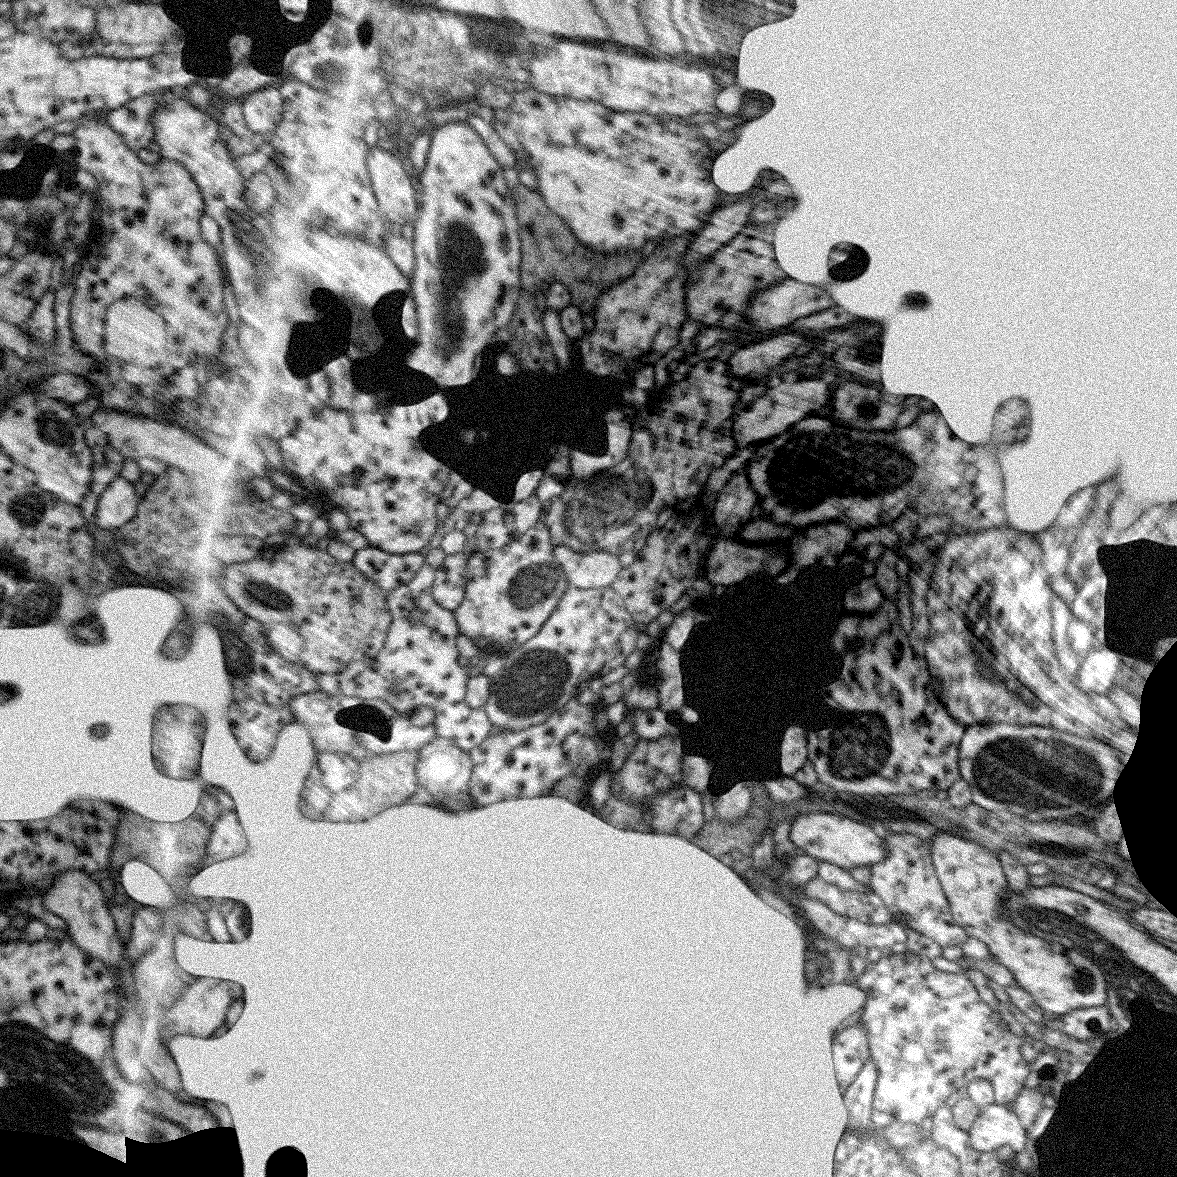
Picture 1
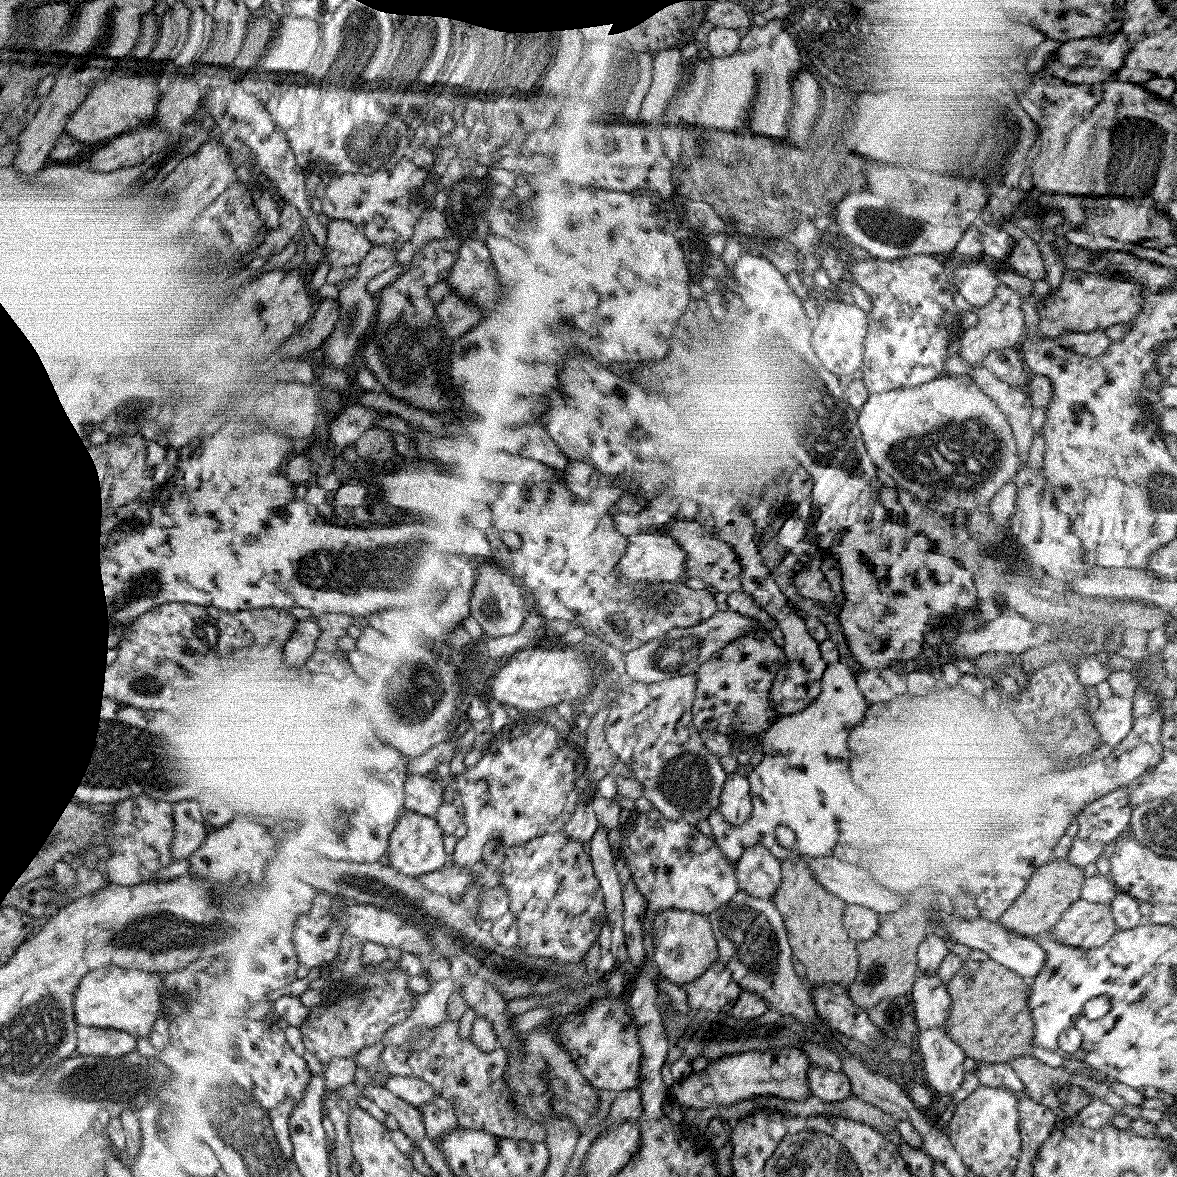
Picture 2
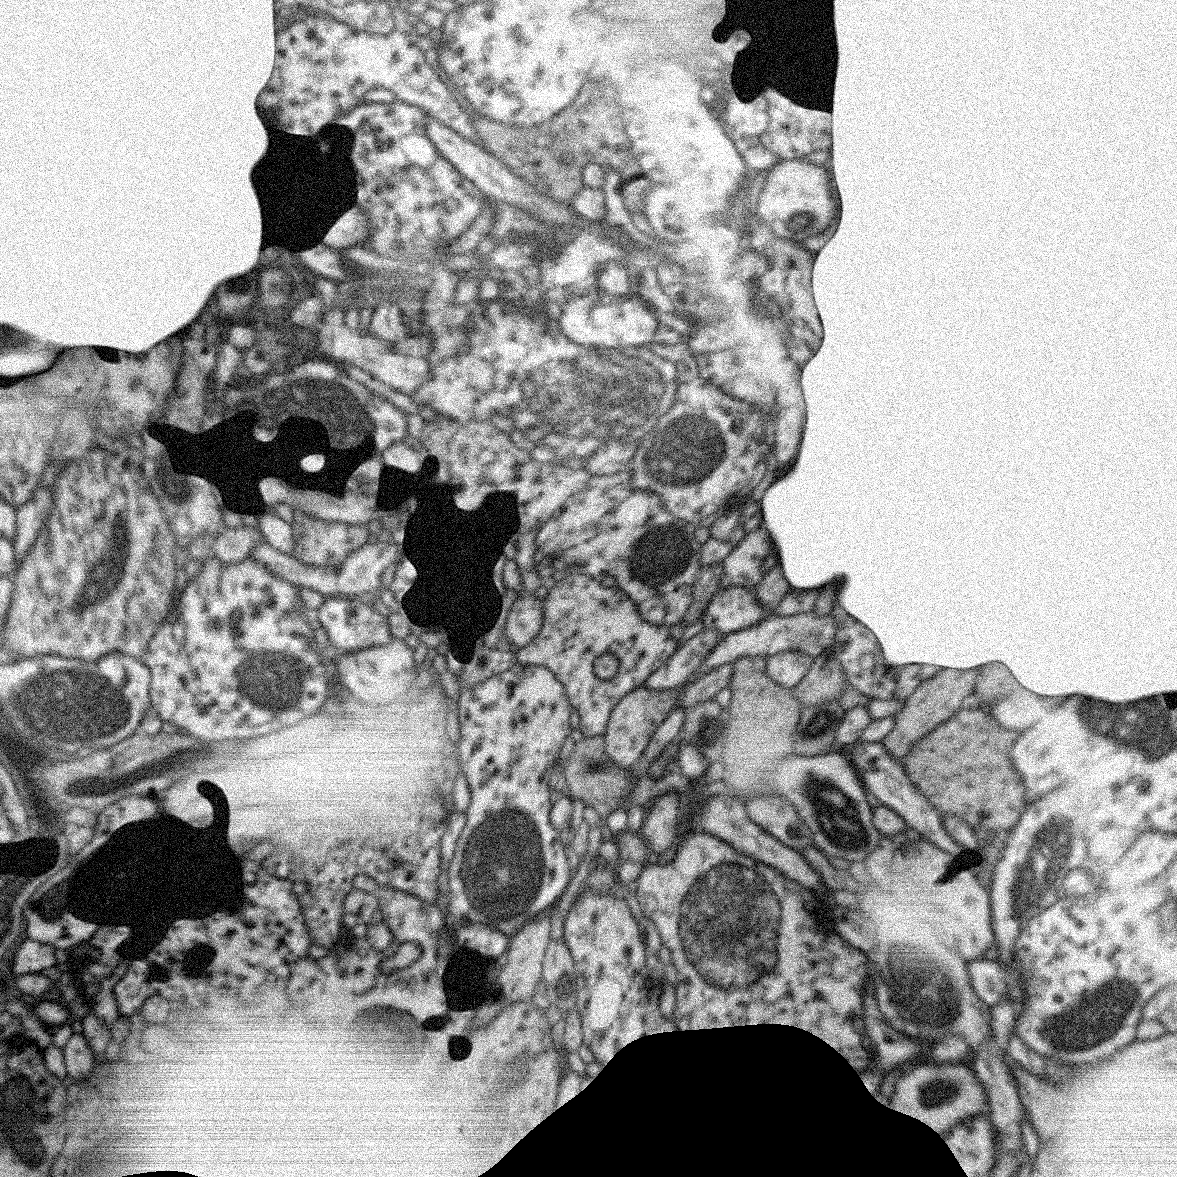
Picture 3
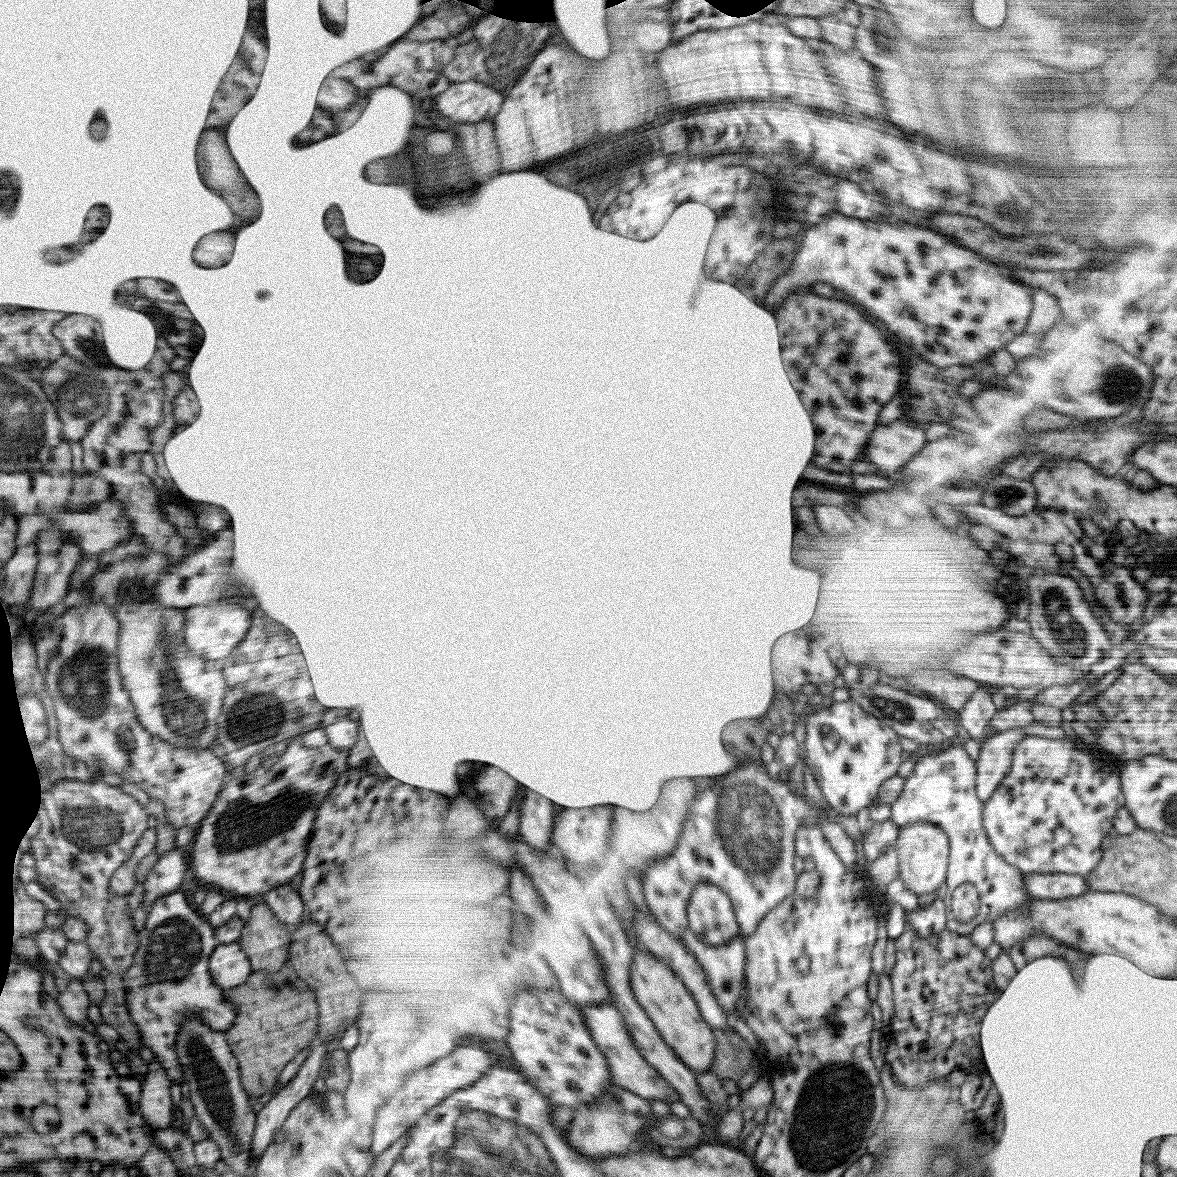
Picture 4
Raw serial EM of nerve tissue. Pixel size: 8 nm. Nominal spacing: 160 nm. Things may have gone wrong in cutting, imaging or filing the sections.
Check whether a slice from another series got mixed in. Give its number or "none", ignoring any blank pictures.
none

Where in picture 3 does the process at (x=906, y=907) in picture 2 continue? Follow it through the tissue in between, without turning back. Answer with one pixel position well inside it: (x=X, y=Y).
(x=821, y=683)

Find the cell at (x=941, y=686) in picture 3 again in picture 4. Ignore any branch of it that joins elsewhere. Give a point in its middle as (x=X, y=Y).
(x=341, y=1003)

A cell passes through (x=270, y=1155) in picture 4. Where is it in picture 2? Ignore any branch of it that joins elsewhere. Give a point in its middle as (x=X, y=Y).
(x=983, y=1132)

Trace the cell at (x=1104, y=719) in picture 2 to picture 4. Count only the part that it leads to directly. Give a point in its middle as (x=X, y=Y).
(x=217, y=629)

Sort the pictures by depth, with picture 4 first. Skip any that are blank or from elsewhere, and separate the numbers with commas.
4, 3, 1, 2

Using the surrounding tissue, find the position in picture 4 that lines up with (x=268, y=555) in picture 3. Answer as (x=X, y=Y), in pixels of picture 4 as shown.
(x=993, y=709)

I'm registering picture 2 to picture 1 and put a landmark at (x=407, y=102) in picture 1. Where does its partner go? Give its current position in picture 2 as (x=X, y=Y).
(x=799, y=253)

